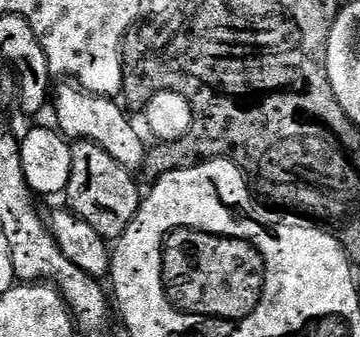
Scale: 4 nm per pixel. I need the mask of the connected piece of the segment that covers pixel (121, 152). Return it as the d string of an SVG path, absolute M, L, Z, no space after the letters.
M63 80L54 87L53 106L54 102L54 125L64 138L97 144L105 148L105 152L109 152L117 164L132 172L138 171L138 166L147 162L148 143L143 143L138 128L127 119L126 112L118 106L120 103L116 99L84 90L74 81Z

